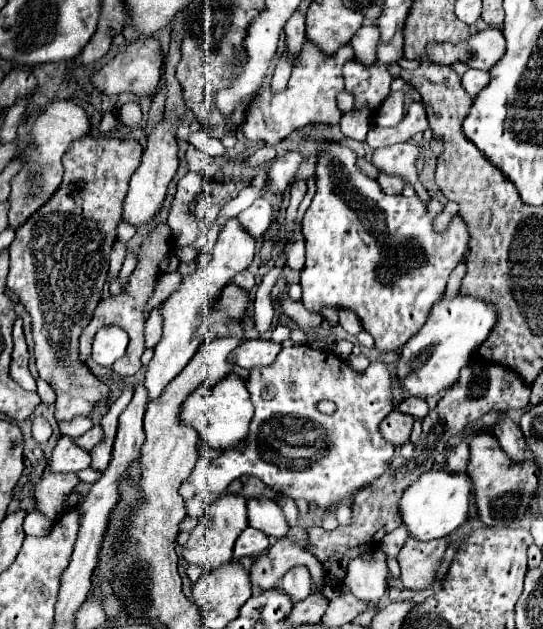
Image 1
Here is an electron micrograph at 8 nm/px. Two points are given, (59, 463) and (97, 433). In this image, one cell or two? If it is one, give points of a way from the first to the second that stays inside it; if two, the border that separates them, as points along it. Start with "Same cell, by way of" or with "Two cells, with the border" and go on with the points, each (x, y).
Two cells, with the border (75, 439), (75, 441), (83, 449), (86, 449), (87, 451), (91, 452)

